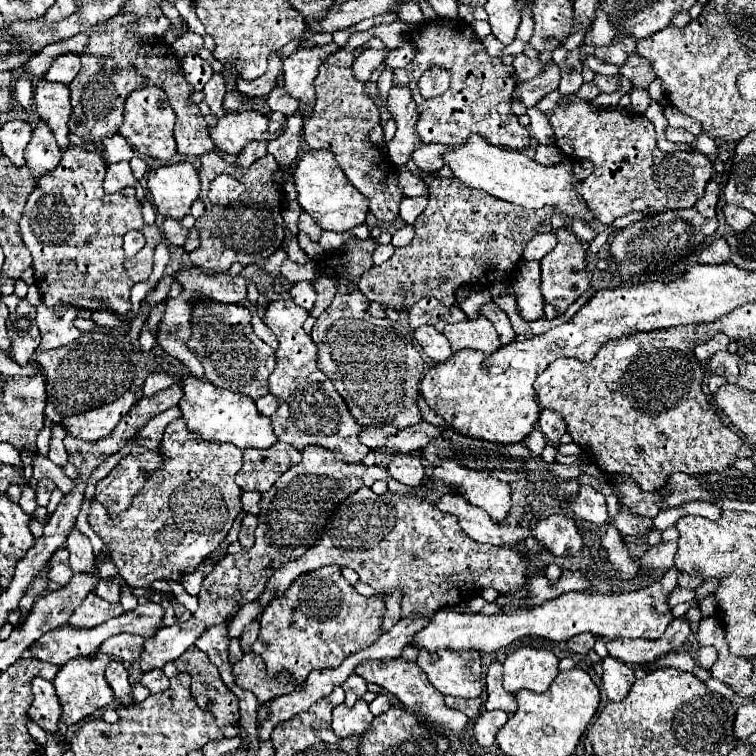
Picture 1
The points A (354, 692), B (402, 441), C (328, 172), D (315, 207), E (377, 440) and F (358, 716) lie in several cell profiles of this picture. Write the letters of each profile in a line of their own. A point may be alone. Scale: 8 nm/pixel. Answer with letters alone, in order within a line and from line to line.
A
B
C D
E
F

